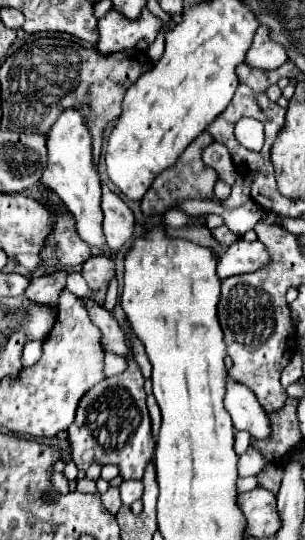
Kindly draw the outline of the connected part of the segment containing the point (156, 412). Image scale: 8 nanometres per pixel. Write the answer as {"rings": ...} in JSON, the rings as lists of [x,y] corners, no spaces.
{"rings":[[[152,393],[148,395],[148,411],[150,411],[150,419],[152,419],[152,433],[158,435],[158,429],[160,429],[160,409],[158,409],[158,403],[156,403]]]}

